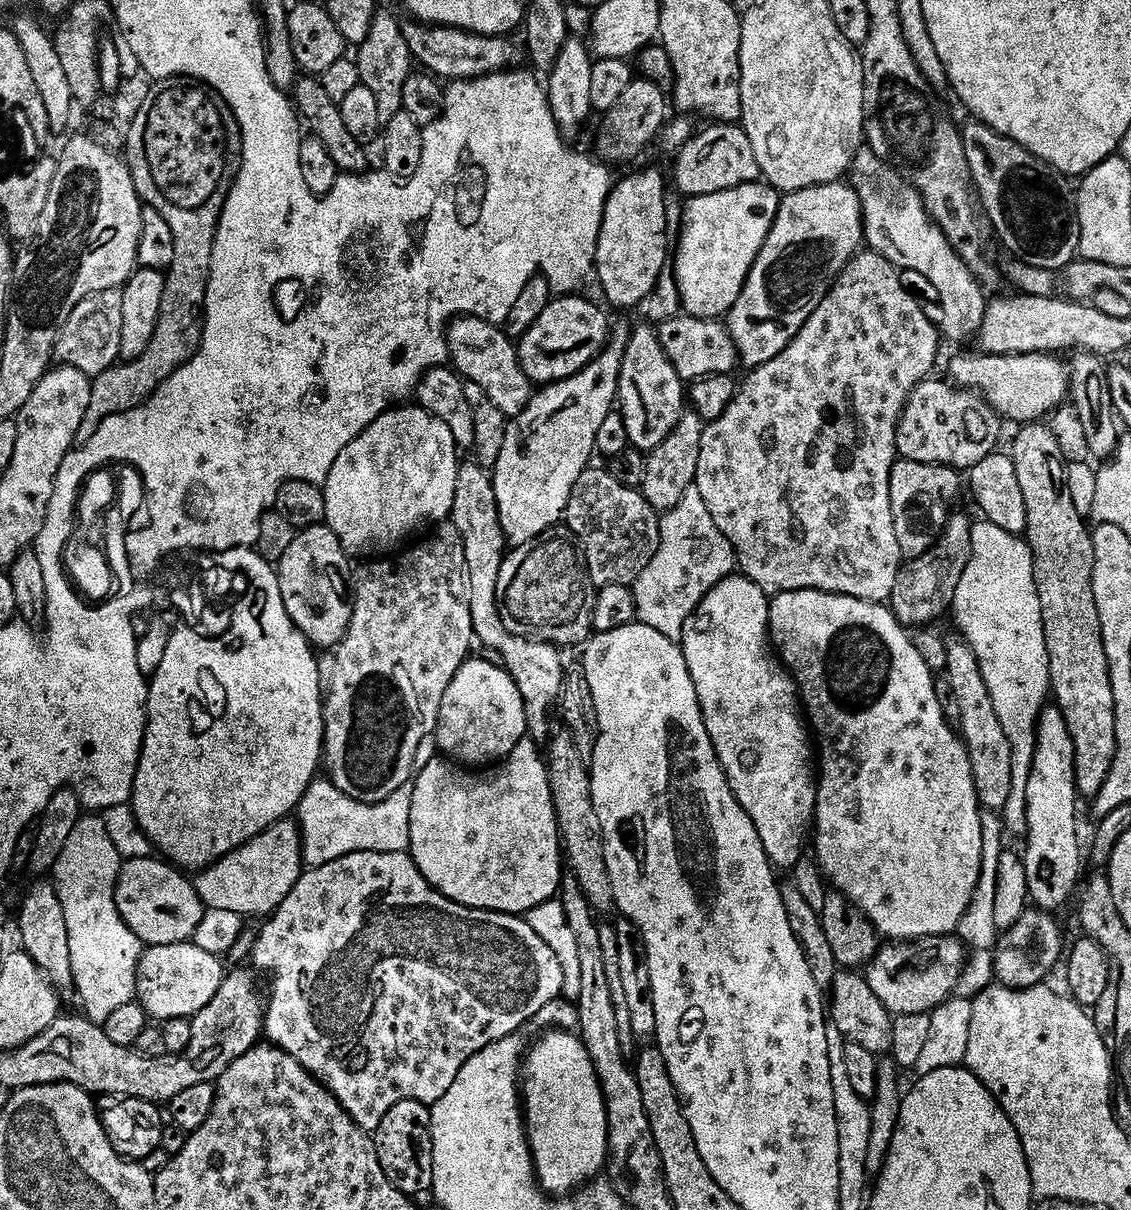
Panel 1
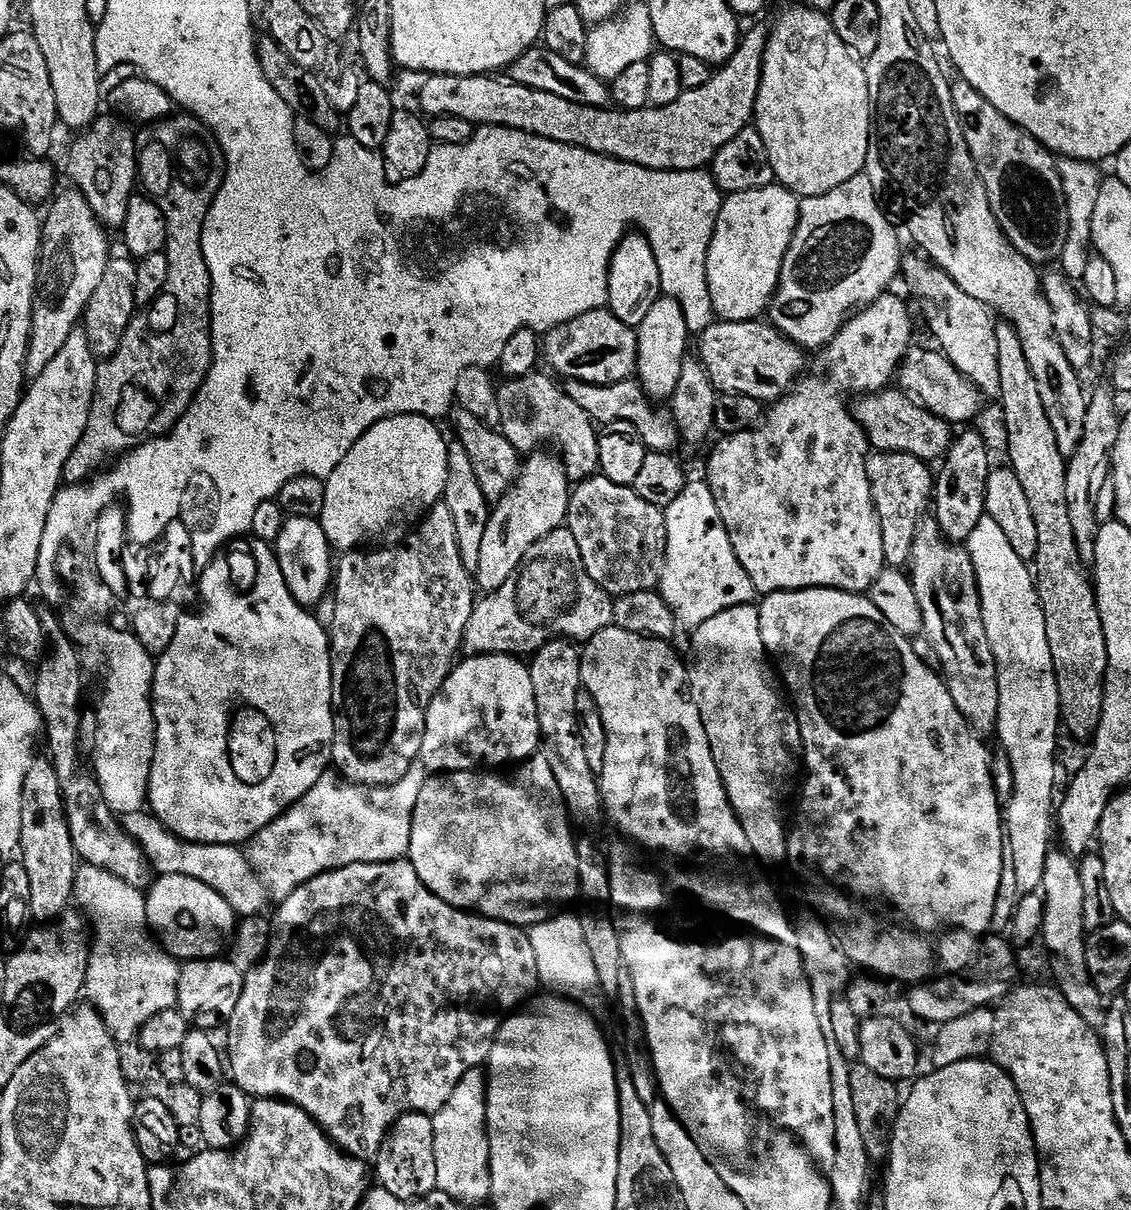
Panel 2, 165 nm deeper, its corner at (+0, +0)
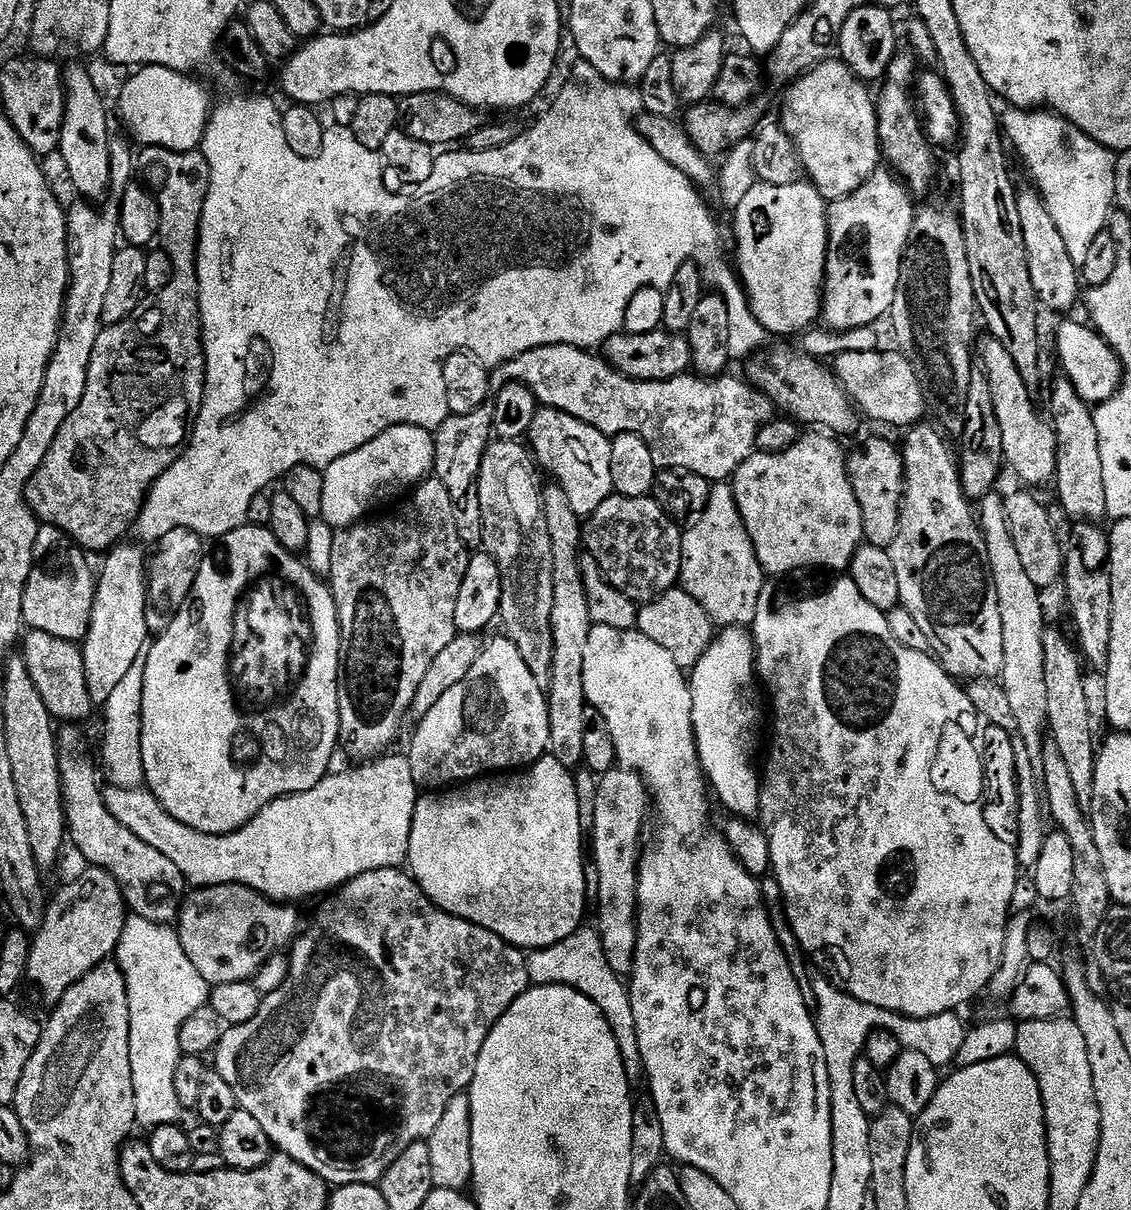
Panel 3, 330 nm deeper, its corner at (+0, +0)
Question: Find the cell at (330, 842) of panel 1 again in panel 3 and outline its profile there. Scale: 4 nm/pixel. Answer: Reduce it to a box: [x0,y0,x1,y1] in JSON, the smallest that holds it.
[104,754,418,902]

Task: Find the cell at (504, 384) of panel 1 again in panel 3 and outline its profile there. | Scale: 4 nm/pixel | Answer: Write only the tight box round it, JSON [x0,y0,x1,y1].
[526,406,614,518]

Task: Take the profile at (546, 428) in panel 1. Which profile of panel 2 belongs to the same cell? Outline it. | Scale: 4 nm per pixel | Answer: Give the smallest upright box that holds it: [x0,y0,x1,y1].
[474,450,570,593]

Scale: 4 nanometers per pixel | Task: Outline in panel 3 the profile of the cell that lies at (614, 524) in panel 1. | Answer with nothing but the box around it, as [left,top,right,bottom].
[582,494,684,606]

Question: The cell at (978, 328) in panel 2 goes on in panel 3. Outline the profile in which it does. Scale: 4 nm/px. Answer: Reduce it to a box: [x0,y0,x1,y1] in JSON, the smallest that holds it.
[978,338,1056,485]

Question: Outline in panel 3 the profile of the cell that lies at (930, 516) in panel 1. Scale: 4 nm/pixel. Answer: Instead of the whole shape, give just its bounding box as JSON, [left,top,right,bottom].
[848,440,904,549]

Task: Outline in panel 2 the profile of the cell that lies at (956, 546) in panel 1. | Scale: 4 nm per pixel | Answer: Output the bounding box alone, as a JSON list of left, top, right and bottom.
[934,432,994,542]

